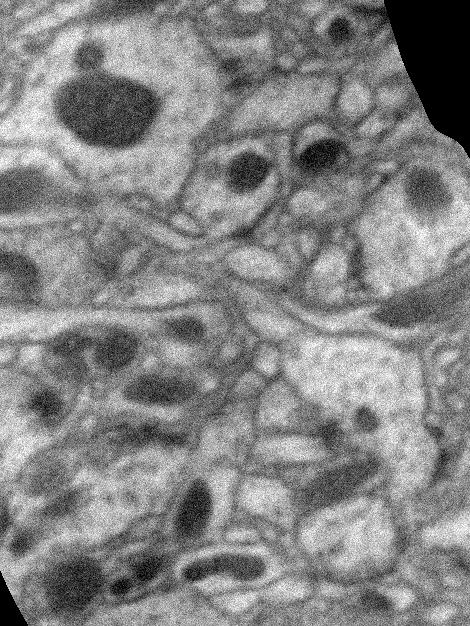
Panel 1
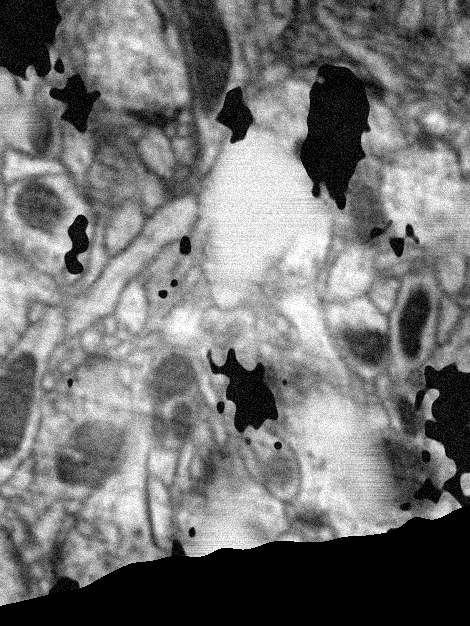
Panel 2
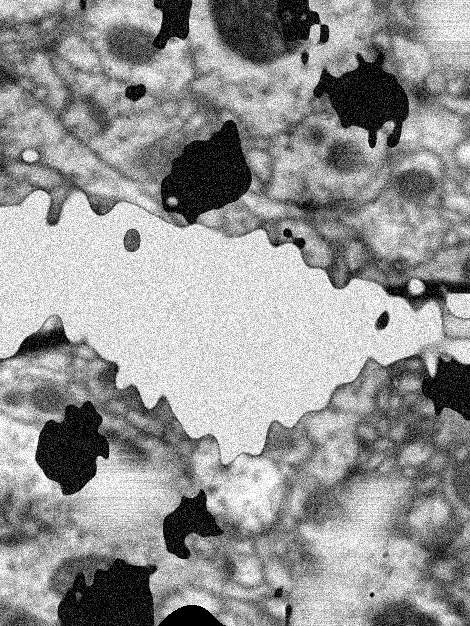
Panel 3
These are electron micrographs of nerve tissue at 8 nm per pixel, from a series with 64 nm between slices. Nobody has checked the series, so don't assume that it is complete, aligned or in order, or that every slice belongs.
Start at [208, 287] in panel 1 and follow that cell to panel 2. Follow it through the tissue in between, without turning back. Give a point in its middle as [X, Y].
[133, 310]

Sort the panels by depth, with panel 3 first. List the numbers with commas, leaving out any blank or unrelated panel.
3, 1, 2

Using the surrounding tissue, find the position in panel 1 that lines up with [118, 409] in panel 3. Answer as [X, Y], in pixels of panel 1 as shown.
[215, 538]

